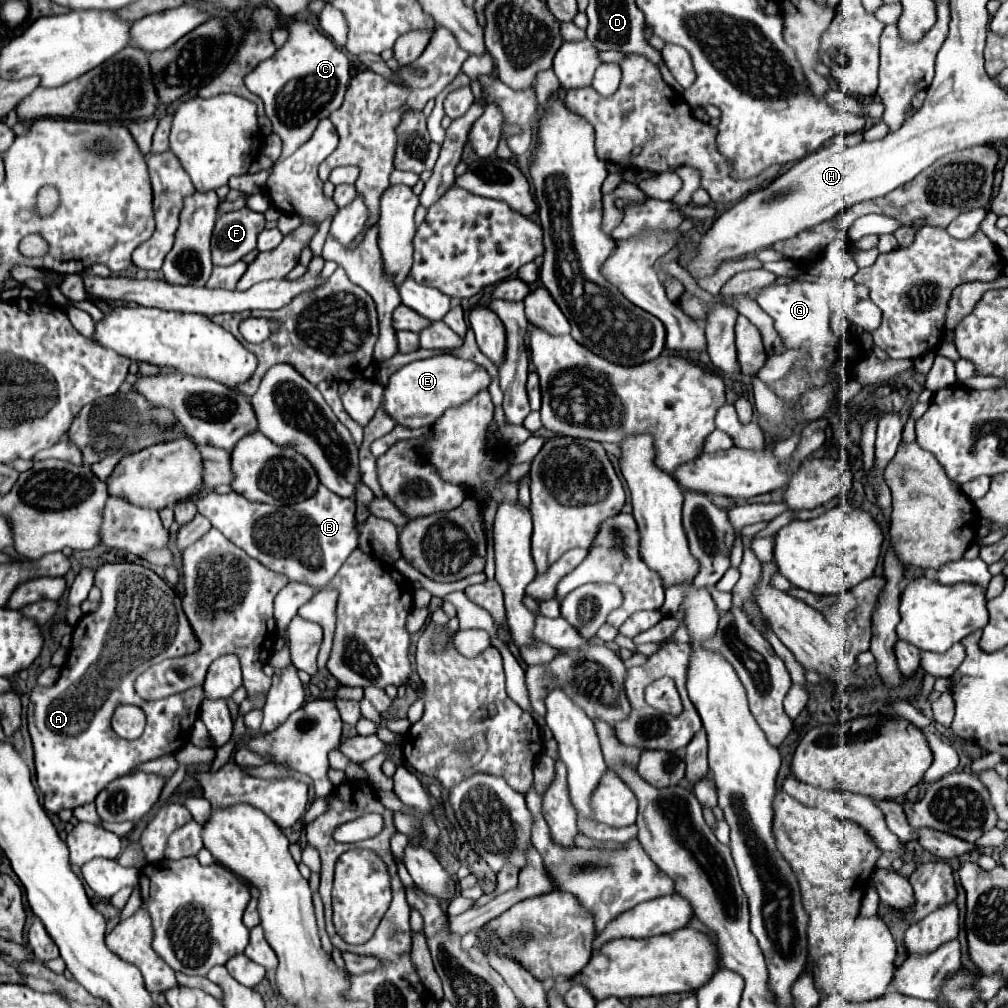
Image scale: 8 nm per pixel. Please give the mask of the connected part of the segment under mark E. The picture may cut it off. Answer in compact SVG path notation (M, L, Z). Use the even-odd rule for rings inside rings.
M437 355L423 361L413 361L395 371L383 389L379 407L405 429L431 427L435 419L439 419L447 409L469 401L477 391L487 389L489 383L491 377L477 363L451 355Z

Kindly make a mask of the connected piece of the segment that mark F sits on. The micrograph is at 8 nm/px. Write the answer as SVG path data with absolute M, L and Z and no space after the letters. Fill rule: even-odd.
M247 207L219 215L211 239L213 263L231 265L239 261L243 255L257 247L257 235L263 229L265 229L263 213L255 213Z

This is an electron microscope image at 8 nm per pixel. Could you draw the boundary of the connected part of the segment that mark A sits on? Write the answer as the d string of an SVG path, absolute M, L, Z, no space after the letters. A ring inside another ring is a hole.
M135 563L103 565L95 571L95 585L101 589L101 605L97 611L85 615L73 631L73 651L61 669L61 677L51 687L35 687L31 693L31 705L35 713L35 725L39 737L33 739L35 749L36 786L47 811L59 813L61 809L75 809L79 805L95 801L97 793L107 787L115 777L129 773L143 761L157 759L167 753L179 751L187 743L187 729L199 717L203 703L203 689L187 689L157 701L145 701L135 693L135 679L151 665L167 659L181 657L199 647L191 625L181 609L181 599L167 583L153 571ZM121 703L131 703L147 709L147 727L135 741L127 741L115 735L111 729L113 709Z

